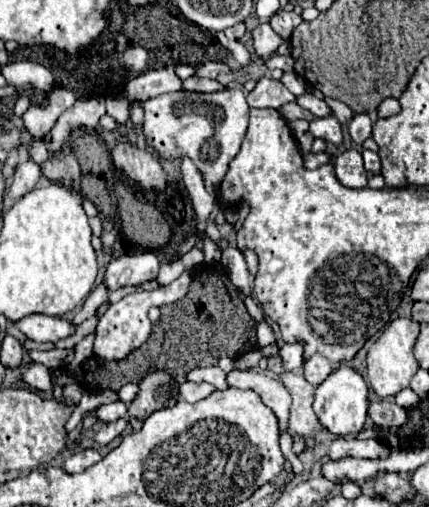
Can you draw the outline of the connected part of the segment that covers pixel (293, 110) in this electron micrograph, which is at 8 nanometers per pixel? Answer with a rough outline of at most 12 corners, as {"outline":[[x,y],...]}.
{"outline":[[296,101],[282,105],[280,113],[288,123],[298,119],[310,122],[312,113]]}

